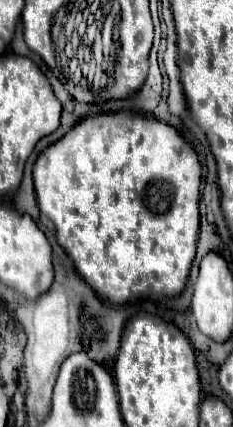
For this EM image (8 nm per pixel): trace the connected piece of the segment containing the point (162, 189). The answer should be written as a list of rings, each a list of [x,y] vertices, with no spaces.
[[[105,112],[105,114],[95,114],[85,120],[81,120],[77,126],[73,126],[61,140],[51,144],[41,152],[41,156],[35,162],[33,168],[33,180],[35,180],[35,192],[39,198],[39,210],[45,214],[57,228],[57,242],[65,248],[69,258],[73,260],[77,272],[81,278],[111,305],[126,305],[137,300],[151,299],[155,294],[165,295],[165,297],[175,297],[181,294],[185,288],[191,262],[195,260],[195,244],[197,244],[197,234],[199,234],[199,184],[201,184],[201,162],[193,146],[169,124],[153,118],[153,116],[143,116],[137,112]]]

